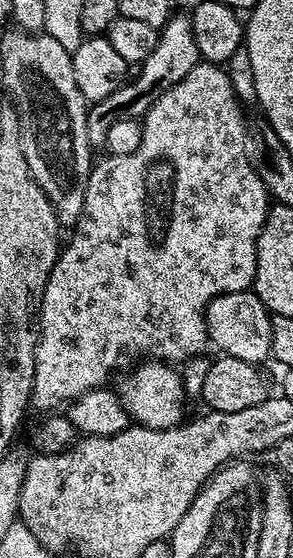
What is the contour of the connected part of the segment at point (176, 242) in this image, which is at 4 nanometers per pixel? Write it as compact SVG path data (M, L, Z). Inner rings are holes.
M200 63L193 67L193 71L189 71L189 75L185 75L185 79L181 79L181 83L177 83L177 87L173 87L169 91L165 91L165 95L161 95L149 107L149 111L142 117L143 134L141 135L141 147L137 147L137 151L133 151L129 155L110 155L104 156L104 161L96 160L94 162L91 174L89 175L89 183L85 187L85 207L81 207L81 215L77 219L77 223L70 230L71 242L62 246L57 263L53 267L53 271L49 275L49 283L45 283L45 295L41 299L41 311L39 312L39 342L36 347L36 365L35 378L33 379L32 393L30 404L36 409L47 409L43 411L59 411L68 403L77 400L83 393L89 392L90 389L98 389L108 384L111 372L114 369L126 370L128 367L134 366L136 363L142 362L144 359L152 361L161 361L164 363L186 363L192 357L198 357L206 354L209 349L209 340L206 327L205 311L207 305L215 297L227 292L245 292L250 290L255 283L255 268L257 267L257 239L263 230L263 224L267 222L267 210L269 208L269 198L267 196L267 188L265 183L261 183L261 179L255 170L255 161L252 154L249 152L249 125L245 120L243 122L243 109L239 106L239 97L235 94L235 85L231 82L231 77L227 74L226 68L217 65L208 65Z

